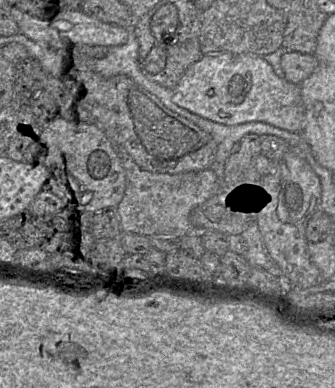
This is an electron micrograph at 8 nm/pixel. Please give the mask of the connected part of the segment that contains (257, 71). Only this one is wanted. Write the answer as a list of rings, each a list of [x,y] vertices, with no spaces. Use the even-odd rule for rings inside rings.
[[[204,54],[173,89],[172,101],[191,113],[224,125],[265,122],[293,133],[300,133],[305,125],[299,85],[278,77],[261,55]]]

